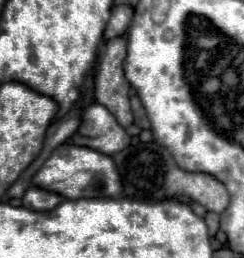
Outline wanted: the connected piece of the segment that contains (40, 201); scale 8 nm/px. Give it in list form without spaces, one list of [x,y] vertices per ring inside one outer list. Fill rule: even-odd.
[[[31,186],[23,196],[23,206],[27,206],[29,210],[51,210],[59,202],[63,202],[61,194],[55,194],[37,186]]]

